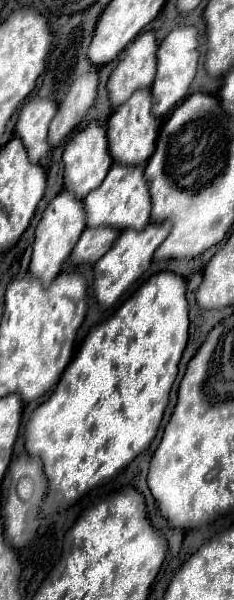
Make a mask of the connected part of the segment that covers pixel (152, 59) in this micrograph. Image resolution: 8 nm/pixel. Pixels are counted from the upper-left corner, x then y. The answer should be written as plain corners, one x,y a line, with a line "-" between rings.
151,31
141,33
123,53
123,59
113,69
107,91
111,105
119,107
125,103
137,89
151,87
155,79
157,63
157,41

